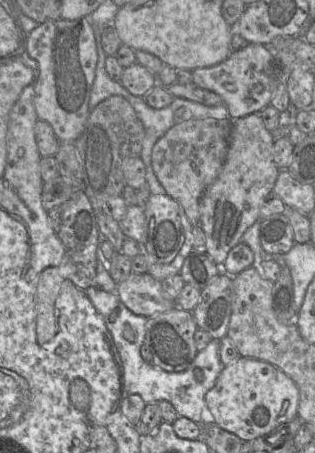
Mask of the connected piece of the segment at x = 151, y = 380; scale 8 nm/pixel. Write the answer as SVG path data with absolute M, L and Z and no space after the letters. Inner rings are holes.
M96 286L85 290L86 295L92 302L97 312L102 316L107 329L109 330L116 349L119 353L123 366L124 389L128 395L138 394L146 404L156 404L160 401L168 401L173 405L178 415L189 418L199 424L208 415L208 408L205 402L205 396L210 391L225 367L220 360L220 340L212 339L207 347L198 352L190 366L182 372L166 372L152 364L146 363L140 354L141 346L144 343L146 335L146 322L144 316L133 314L120 300L117 293L106 292ZM118 311L115 321L110 321L110 315ZM125 327L131 327L135 333L135 340L129 342L123 336ZM195 369L201 369L204 374L204 380L198 382L195 379Z

